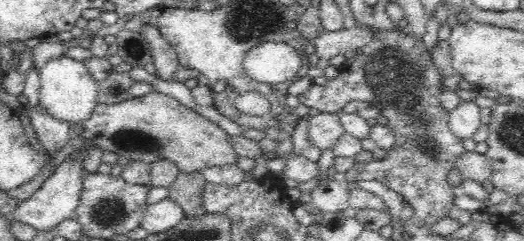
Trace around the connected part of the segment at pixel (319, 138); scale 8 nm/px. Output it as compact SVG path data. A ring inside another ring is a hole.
M323 113L312 116L309 120L309 140L322 152L334 149L344 133L339 113Z

